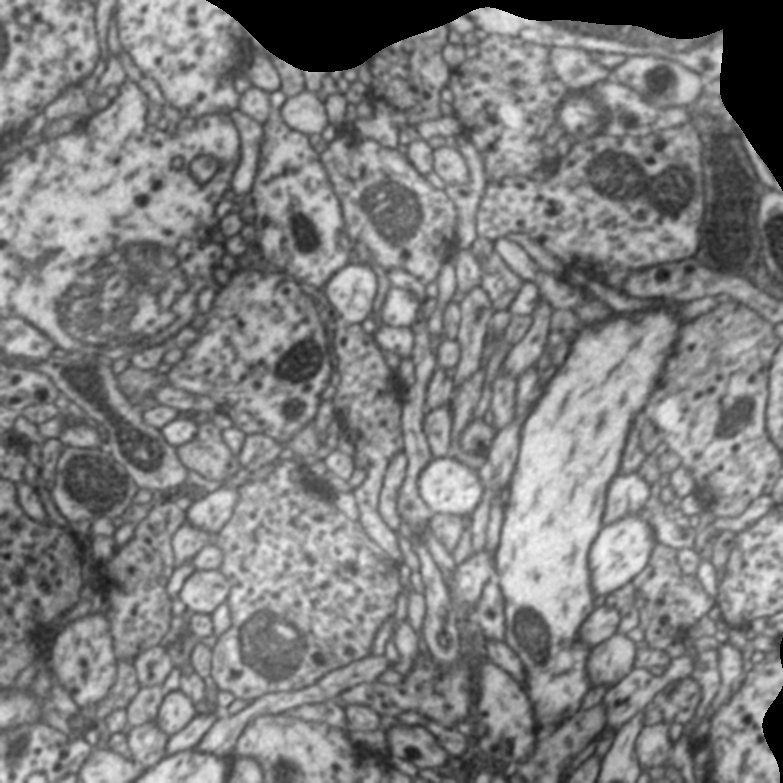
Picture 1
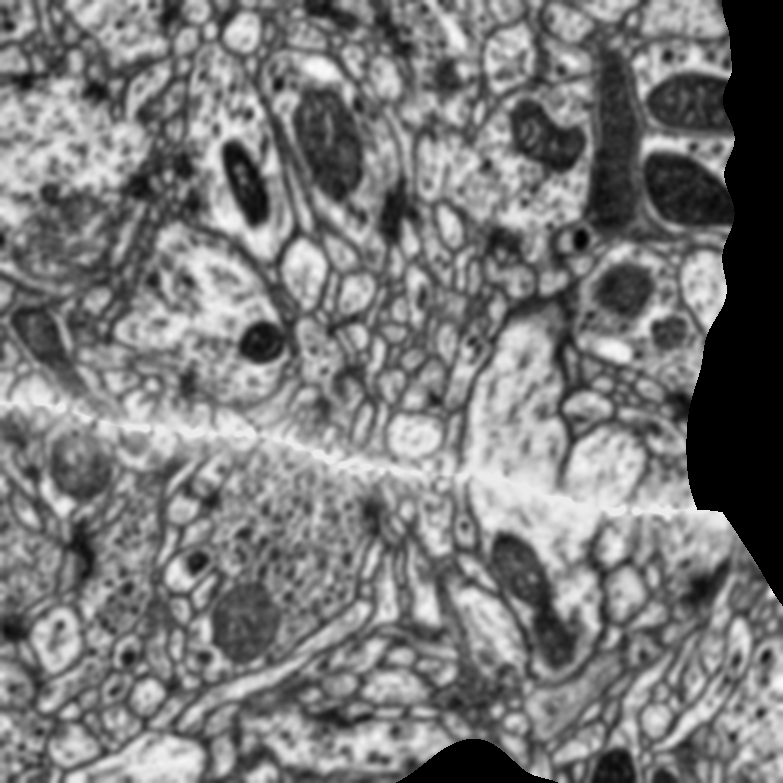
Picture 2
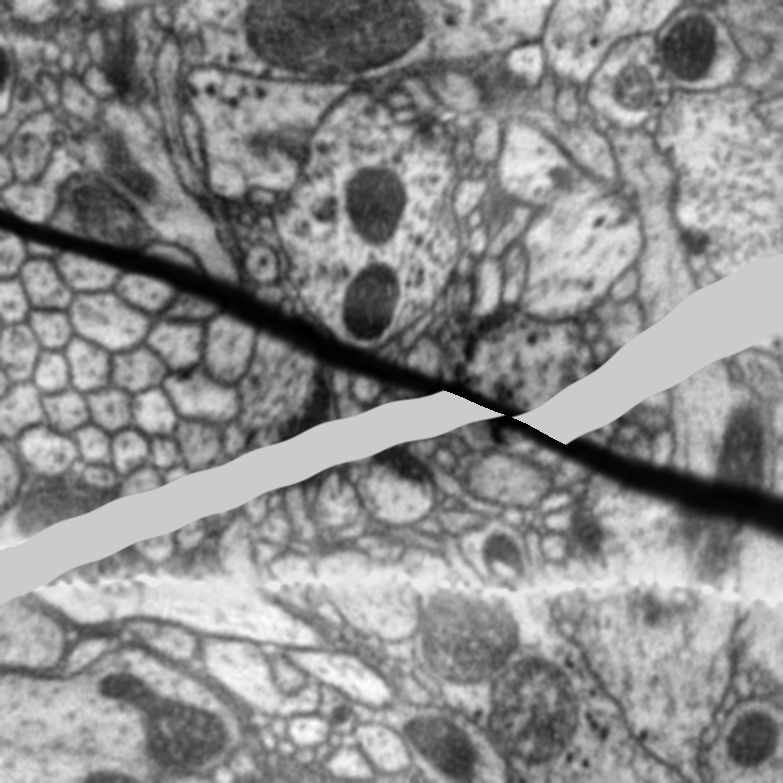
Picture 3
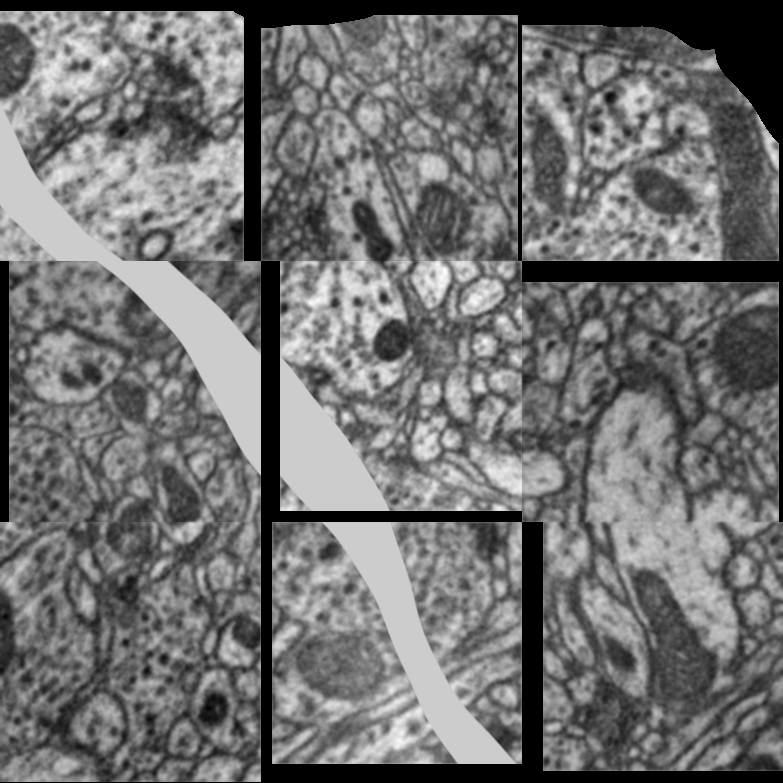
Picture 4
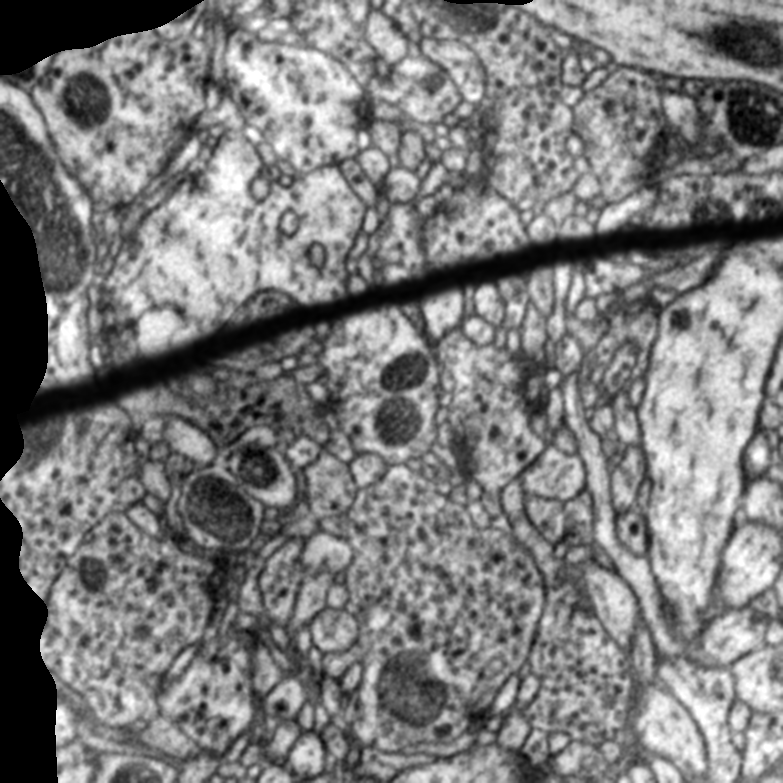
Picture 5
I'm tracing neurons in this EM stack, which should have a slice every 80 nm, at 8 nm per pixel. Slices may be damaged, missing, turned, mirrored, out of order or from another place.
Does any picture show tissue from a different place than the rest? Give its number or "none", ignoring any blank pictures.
3

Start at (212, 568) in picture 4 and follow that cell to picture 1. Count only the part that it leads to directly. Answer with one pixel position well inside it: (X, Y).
(189, 541)

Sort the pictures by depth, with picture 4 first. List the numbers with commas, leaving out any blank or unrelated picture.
4, 2, 1, 5

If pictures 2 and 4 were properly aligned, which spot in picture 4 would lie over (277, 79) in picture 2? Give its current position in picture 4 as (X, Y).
(401, 172)

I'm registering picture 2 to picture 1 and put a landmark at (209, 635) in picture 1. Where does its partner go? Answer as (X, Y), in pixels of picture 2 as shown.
(187, 615)

